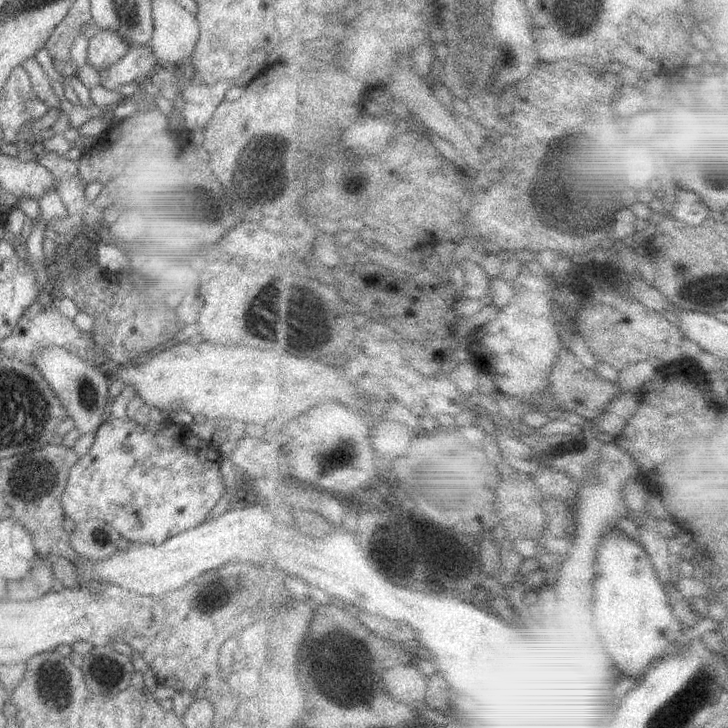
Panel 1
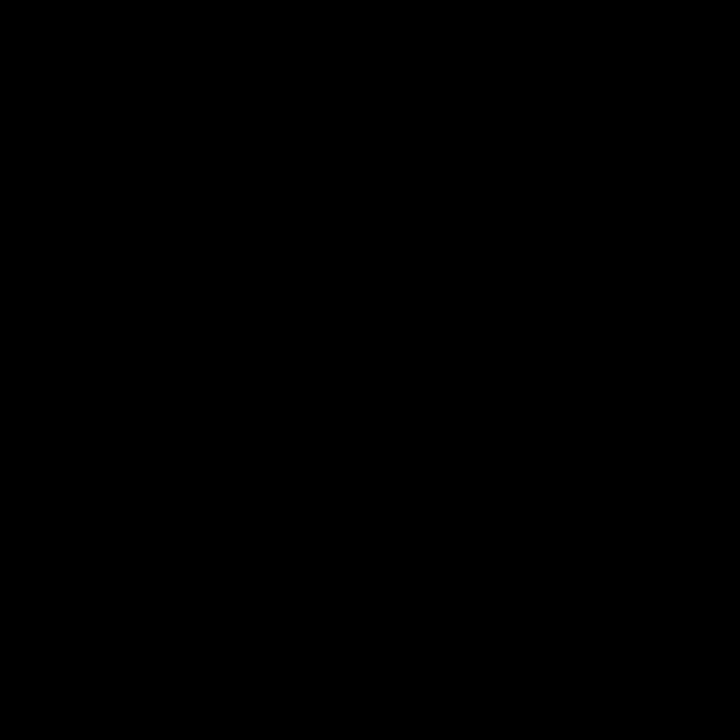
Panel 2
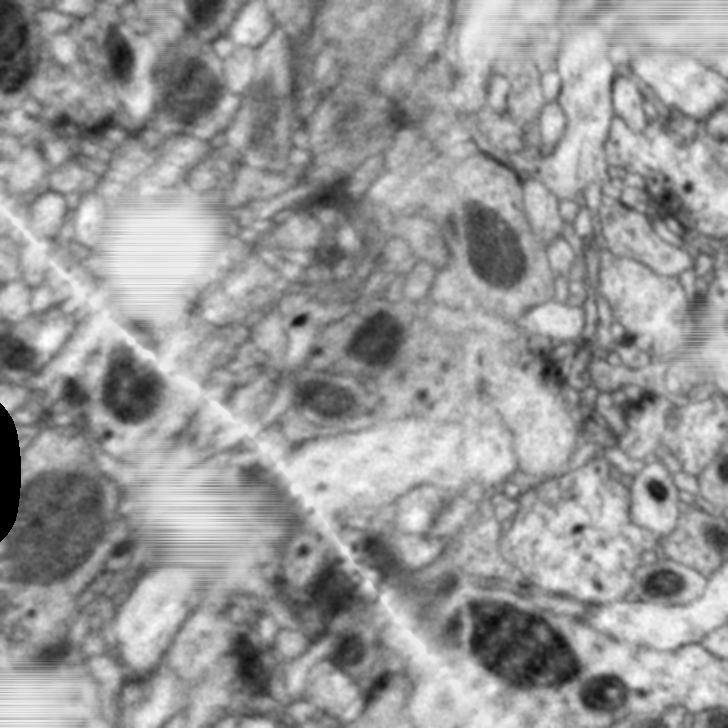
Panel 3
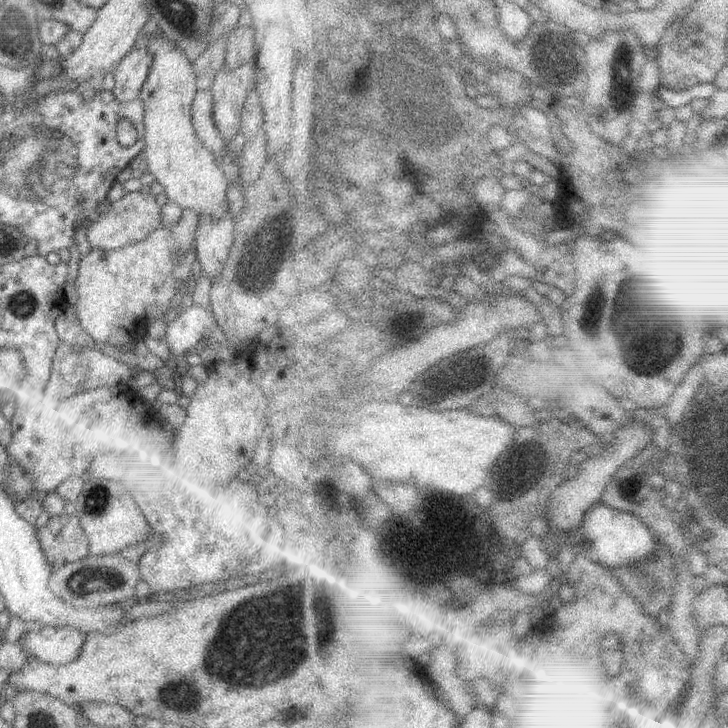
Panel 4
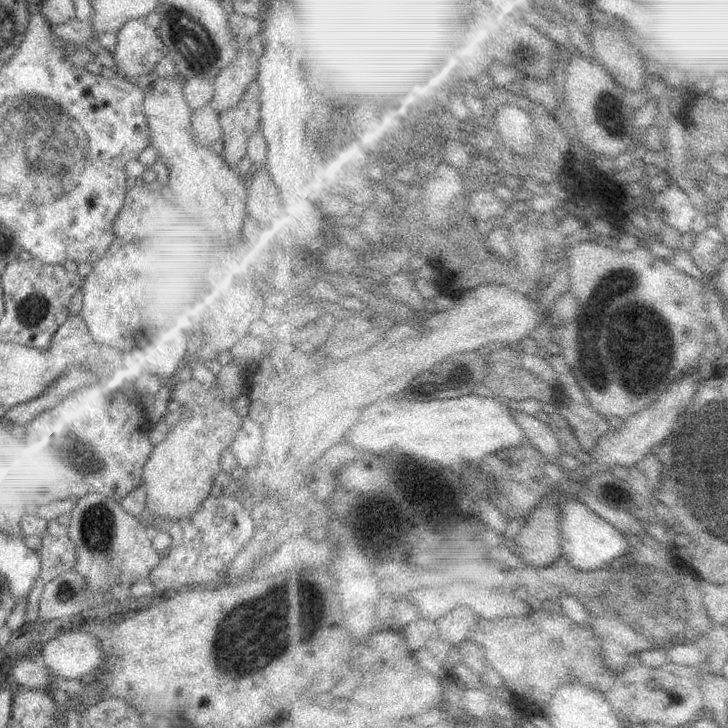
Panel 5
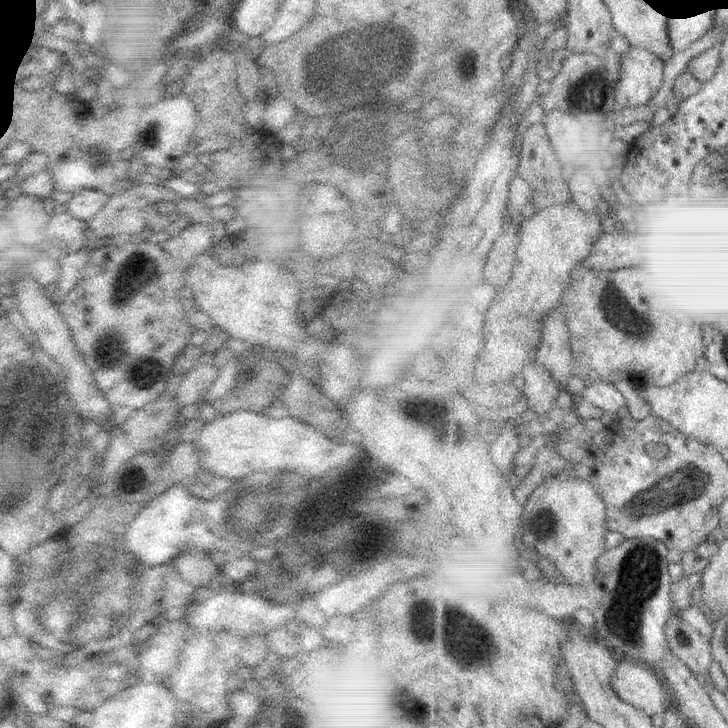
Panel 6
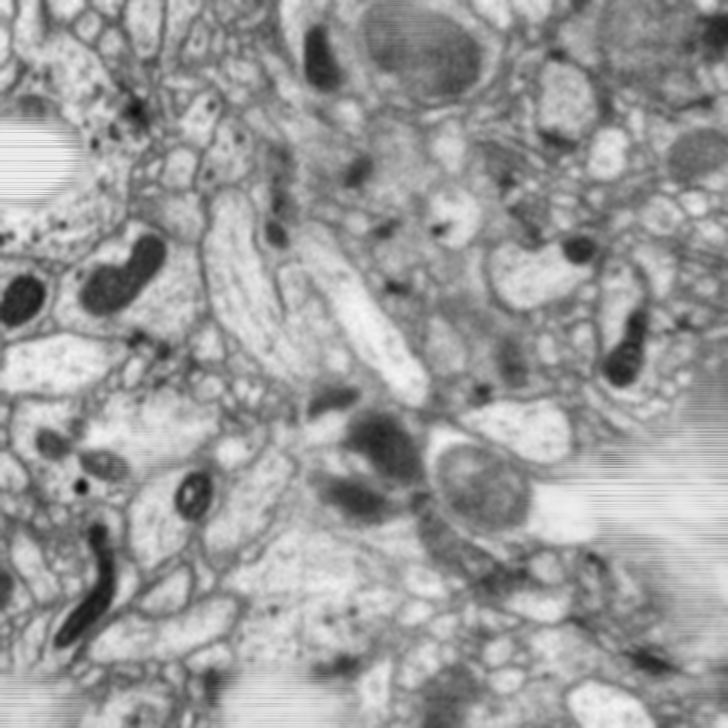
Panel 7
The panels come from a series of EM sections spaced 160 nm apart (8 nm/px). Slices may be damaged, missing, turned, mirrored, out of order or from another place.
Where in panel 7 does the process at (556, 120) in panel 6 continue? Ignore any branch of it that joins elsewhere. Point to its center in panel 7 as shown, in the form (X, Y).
(194, 126)

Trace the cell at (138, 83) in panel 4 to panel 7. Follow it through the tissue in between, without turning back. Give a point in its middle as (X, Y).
(141, 19)

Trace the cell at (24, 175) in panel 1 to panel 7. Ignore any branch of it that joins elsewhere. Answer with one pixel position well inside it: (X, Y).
(182, 215)

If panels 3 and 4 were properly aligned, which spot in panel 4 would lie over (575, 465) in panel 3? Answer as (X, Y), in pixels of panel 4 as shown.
(195, 458)

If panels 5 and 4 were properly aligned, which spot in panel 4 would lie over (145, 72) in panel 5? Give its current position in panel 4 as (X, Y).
(150, 80)

